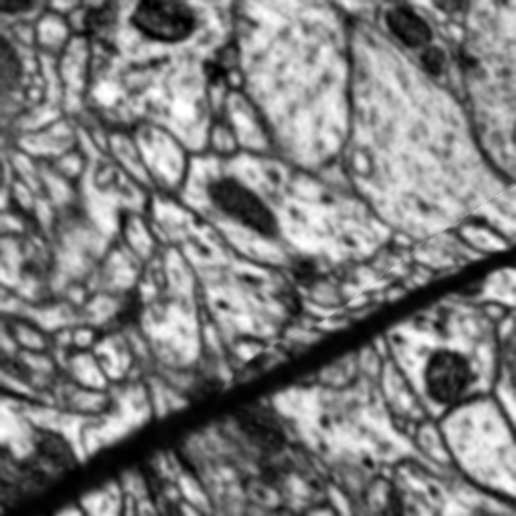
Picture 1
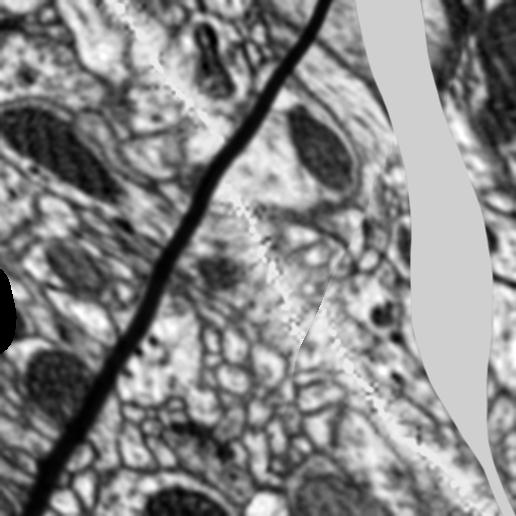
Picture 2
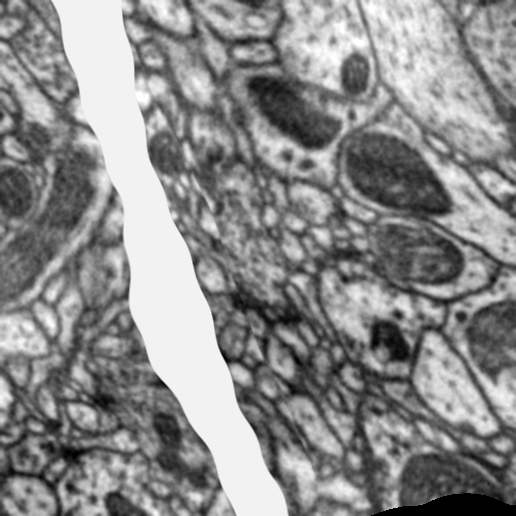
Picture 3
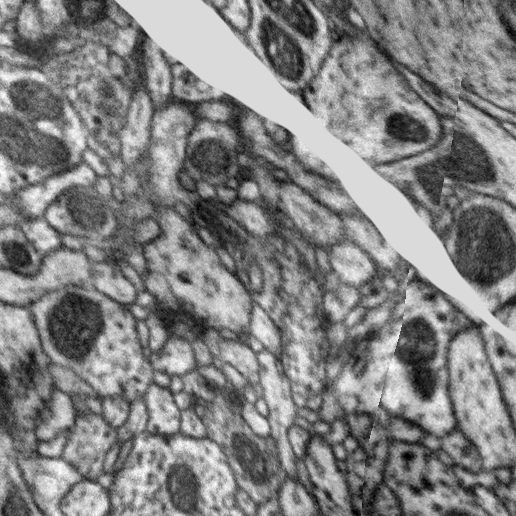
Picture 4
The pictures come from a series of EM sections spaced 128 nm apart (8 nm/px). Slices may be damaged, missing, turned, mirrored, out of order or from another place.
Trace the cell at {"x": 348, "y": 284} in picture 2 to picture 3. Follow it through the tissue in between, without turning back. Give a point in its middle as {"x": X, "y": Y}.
{"x": 379, "y": 324}

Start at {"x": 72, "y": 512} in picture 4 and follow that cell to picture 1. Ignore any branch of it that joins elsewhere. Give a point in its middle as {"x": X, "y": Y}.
{"x": 102, "y": 497}

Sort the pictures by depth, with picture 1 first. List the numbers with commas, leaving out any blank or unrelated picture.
1, 3, 4, 2

